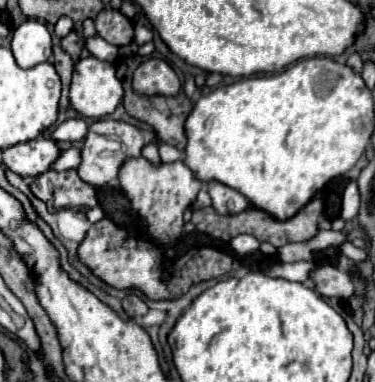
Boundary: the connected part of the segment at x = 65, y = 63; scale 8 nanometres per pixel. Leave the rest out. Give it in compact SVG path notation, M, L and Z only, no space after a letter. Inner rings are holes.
M54 46L54 66L56 66L56 72L58 72L60 80L62 80L62 98L60 98L60 106L66 108L66 106L68 106L68 86L70 86L74 62L72 62L72 58L70 58L60 46Z

